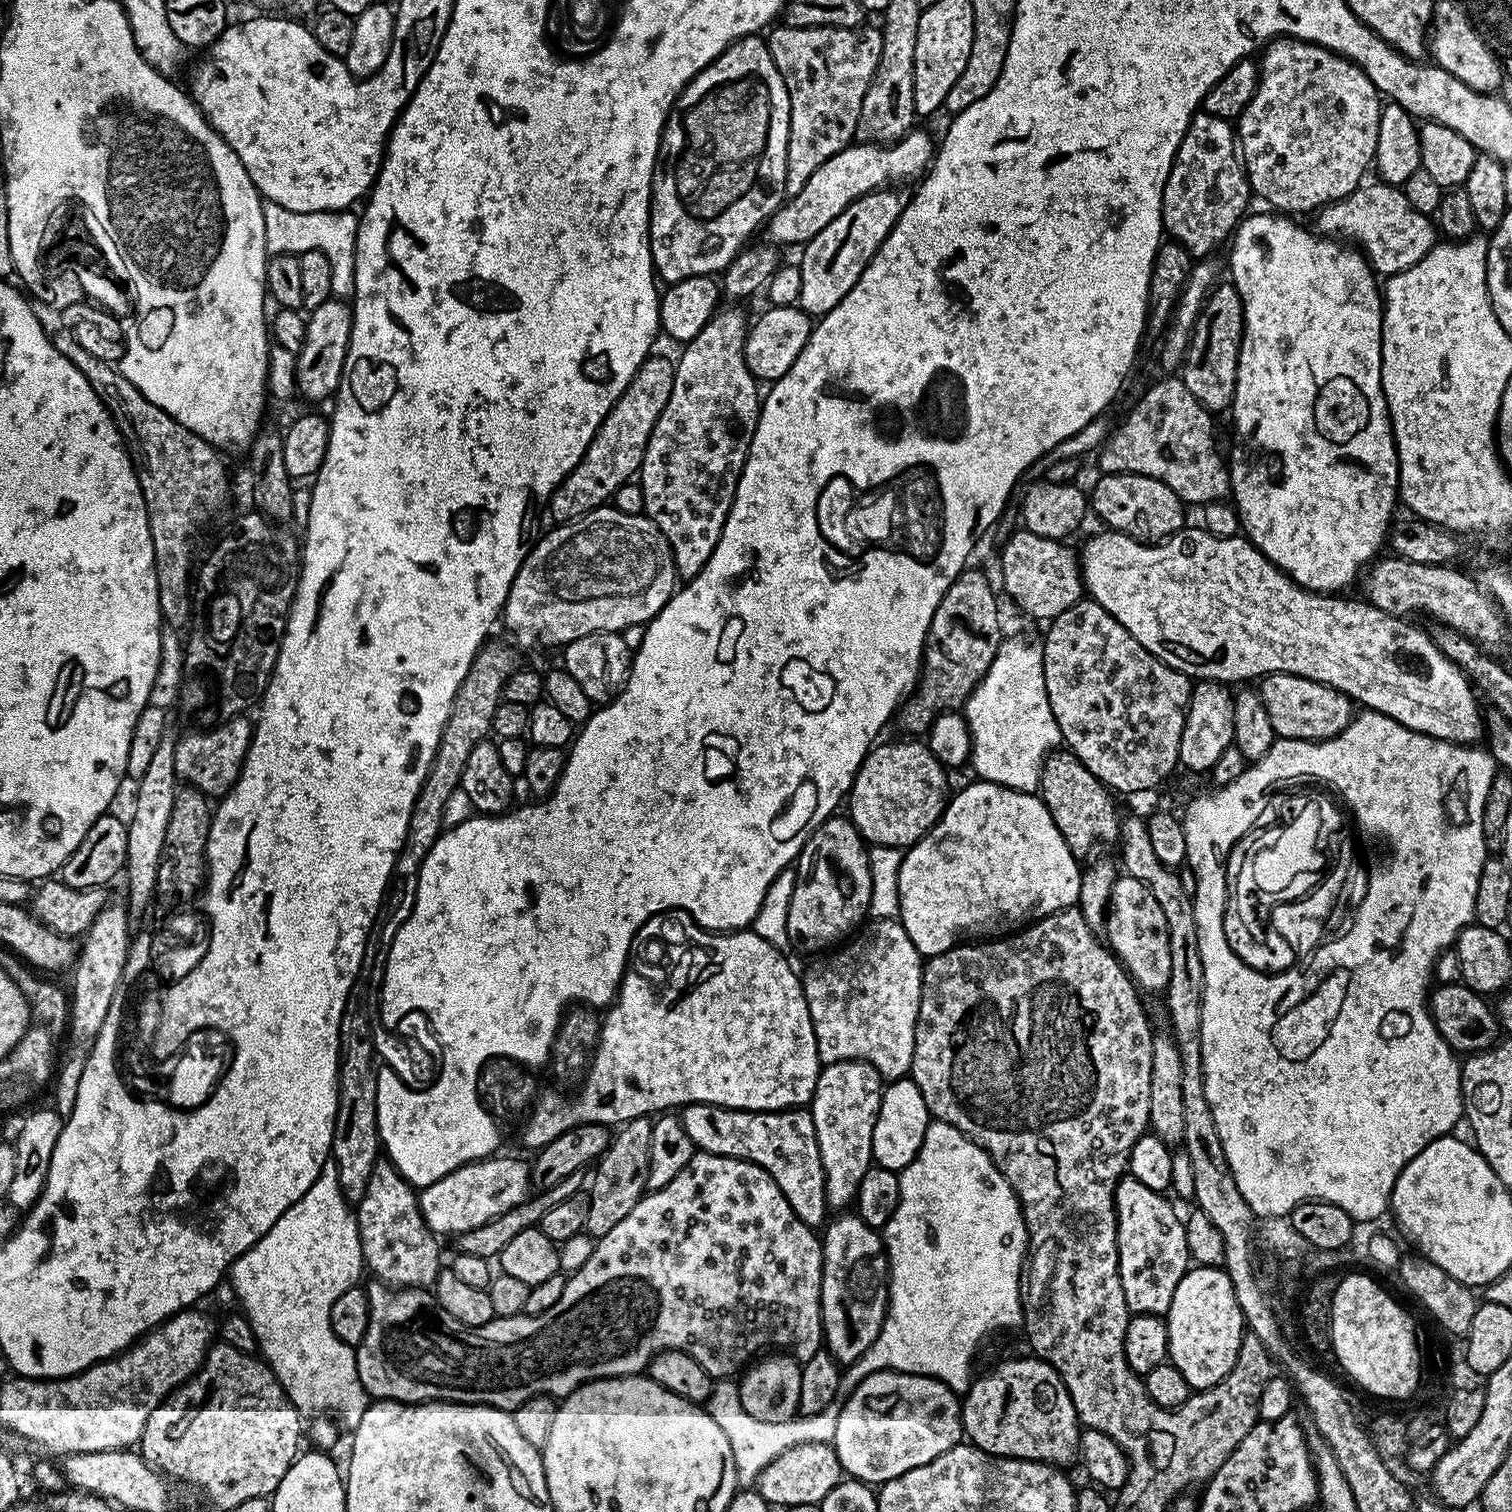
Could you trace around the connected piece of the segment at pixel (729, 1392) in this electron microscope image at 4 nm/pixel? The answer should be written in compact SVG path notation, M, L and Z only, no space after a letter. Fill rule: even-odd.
M717 1381L713 1385L712 1395L706 1404L706 1410L714 1418L730 1442L734 1457L737 1483L753 1485L756 1476L771 1462L771 1459L791 1445L792 1438L807 1438L809 1441L829 1441L834 1434L840 1413L841 1401L834 1399L824 1406L820 1413L810 1416L796 1416L779 1421L755 1419L739 1402L739 1387L735 1381ZM824 1424L824 1428L820 1428ZM790 1436L796 1436L790 1438Z

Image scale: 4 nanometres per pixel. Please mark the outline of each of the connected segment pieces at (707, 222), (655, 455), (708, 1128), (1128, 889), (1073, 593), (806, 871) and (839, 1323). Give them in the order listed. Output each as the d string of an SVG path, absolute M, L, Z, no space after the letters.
M763 35L743 36L735 40L714 62L710 62L702 71L684 85L677 98L674 111L664 126L664 139L660 145L658 157L658 175L652 185L652 207L648 214L648 245L652 251L652 267L655 275L665 285L682 282L682 278L691 276L712 276L723 273L728 264L740 253L740 249L749 243L748 236L763 229L772 215L777 212L786 199L786 170L788 169L788 135L790 134L790 94L786 82L774 66L774 58L768 49L767 39Z
M740 306L728 307L732 308L721 307L715 312L710 318L710 322L706 326L702 326L702 330L698 330L695 338L683 345L684 353L681 354L680 360L677 359L675 361L674 390L670 390L670 402L666 402L666 410L662 410L662 414L650 434L650 442L646 446L644 461L640 463L640 471L638 473L640 492L644 495L643 515L647 516L649 520L654 521L658 526L658 530L662 530L662 534L666 534L674 554L676 574L680 578L691 578L698 575L706 566L710 554L714 554L714 546L718 546L718 538L722 538L722 526L732 509L732 503L736 497L736 487L740 481L744 463L748 461L750 442L754 438L756 427L758 426L758 418L760 417L762 392L756 389L756 380L752 377L751 370L748 369L747 358L744 357L744 343L748 340L748 316L740 309Z
M685 1104L682 1119L699 1151L751 1160L771 1174L773 1182L782 1190L803 1224L816 1230L825 1223L824 1215L829 1215L830 1209L826 1202L826 1182L811 1111L743 1112L740 1108L713 1104Z
M1127 874L1117 875L1112 887L1110 907L1106 913L1107 932L1106 940L1111 951L1124 965L1125 972L1132 977L1132 982L1137 989L1145 993L1146 991L1163 993L1170 982L1170 934L1166 930L1166 917L1162 914L1162 909L1158 907L1158 902L1154 902L1154 894L1150 894L1150 890L1146 890L1146 886L1138 882L1138 878Z
M1019 530L1004 544L1004 549L1000 552L1000 580L1004 583L1004 592L1010 599L1016 600L1016 604L1028 616L1033 616L1036 620L1050 622L1058 618L1070 606L1079 604L1085 595L1084 577L1077 553L1071 552L1067 548L1067 543L1059 540L1047 540L1038 534L1027 530Z
M833 814L816 827L794 864L796 885L788 896L788 913L784 916L782 928L788 933L789 945L800 952L820 954L839 945L845 938L851 937L869 915L869 849L851 819L841 816Z
M837 1216L840 1217L822 1232L824 1269L820 1279L820 1323L827 1354L837 1365L851 1366L876 1341L888 1317L888 1254L881 1233L861 1216Z

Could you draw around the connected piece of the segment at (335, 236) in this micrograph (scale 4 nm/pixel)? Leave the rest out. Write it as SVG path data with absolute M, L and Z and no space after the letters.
M264 200L262 222L266 222L266 242L272 254L299 254L318 250L330 258L332 271L332 295L348 298L355 293L356 283L356 235L360 229L360 216L352 210L339 212L295 212L278 206L278 202Z

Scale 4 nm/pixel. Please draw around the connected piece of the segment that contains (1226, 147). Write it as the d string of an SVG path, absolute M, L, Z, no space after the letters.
M1197 111L1176 151L1162 198L1164 232L1193 258L1208 258L1220 243L1233 235L1248 208L1248 175L1238 155L1233 121Z

